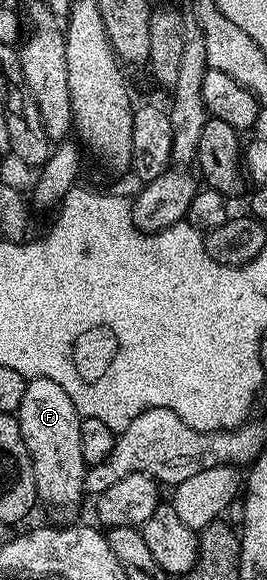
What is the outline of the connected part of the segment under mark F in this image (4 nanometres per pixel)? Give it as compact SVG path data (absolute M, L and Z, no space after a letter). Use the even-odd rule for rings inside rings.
M36 376L26 381L24 398L20 398L17 413L20 434L30 451L30 461L34 471L34 481L38 491L38 500L41 503L51 504L54 508L70 508L78 504L86 492L86 470L88 465L84 462L84 454L80 454L80 426L83 417L78 415L76 406L63 388L52 378Z

